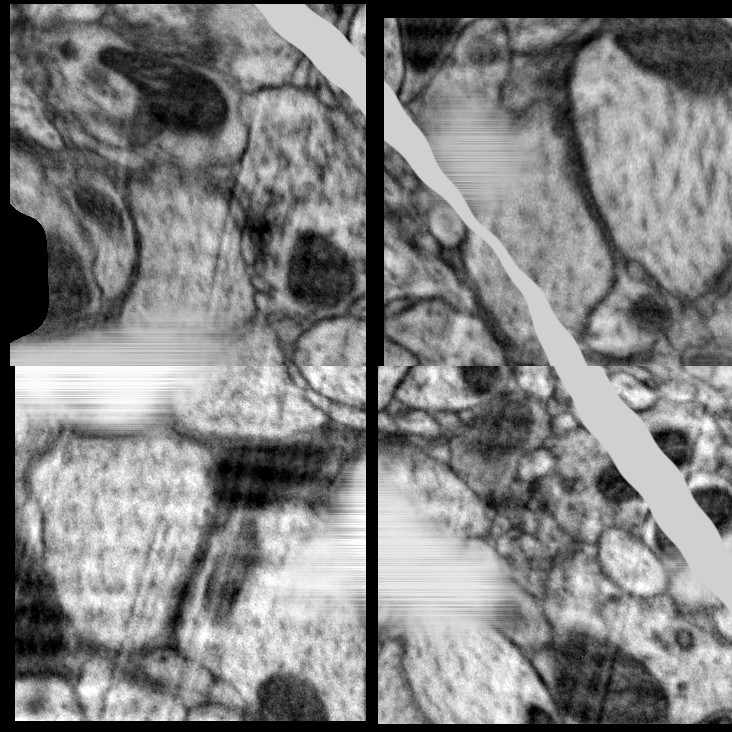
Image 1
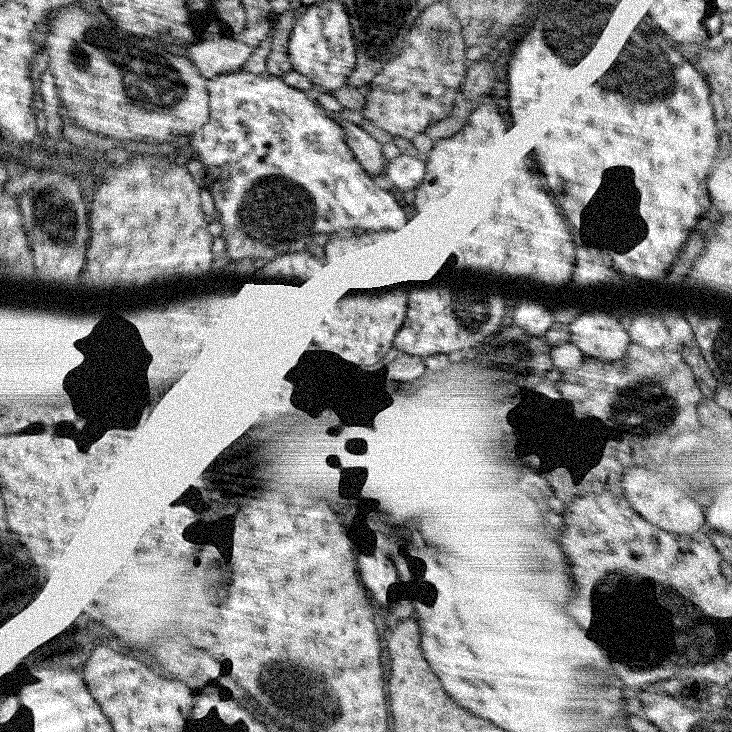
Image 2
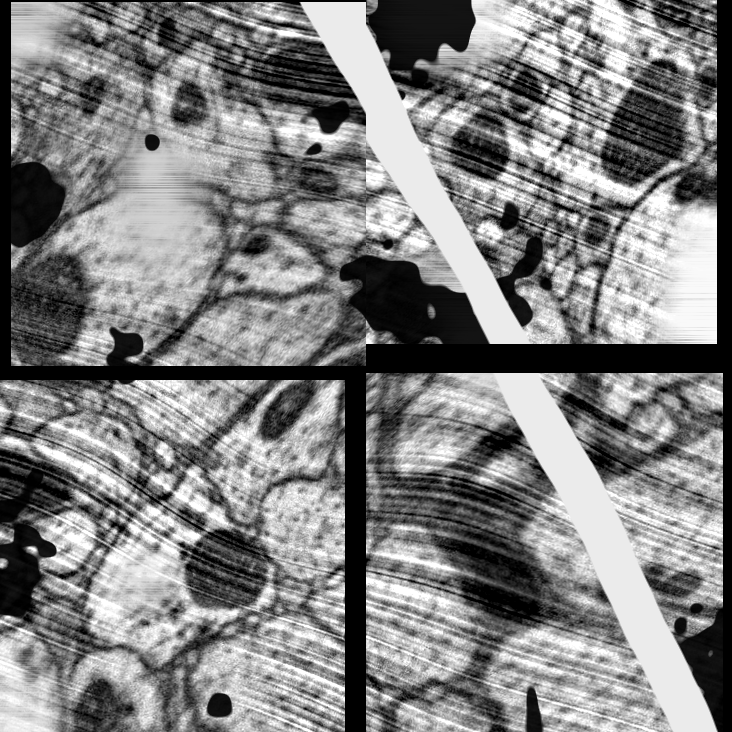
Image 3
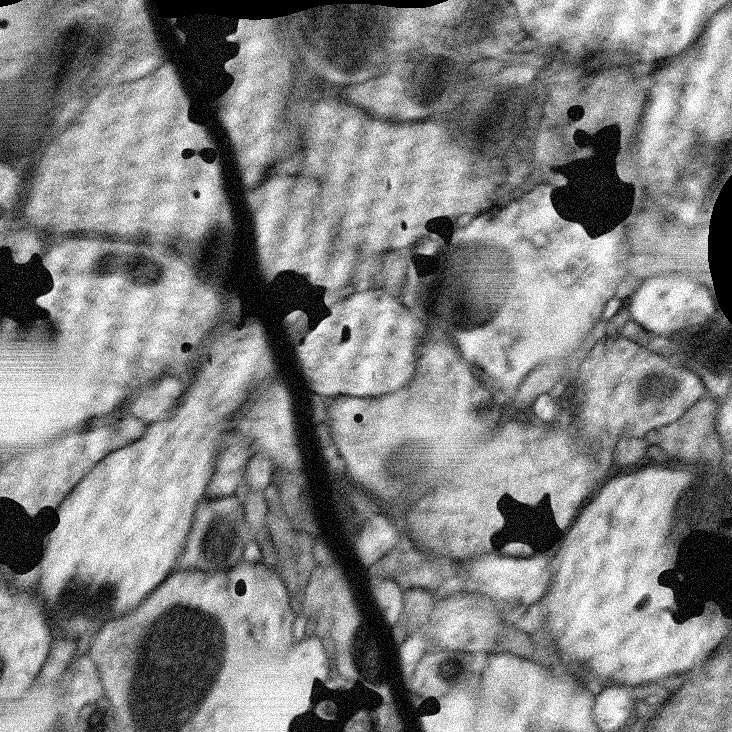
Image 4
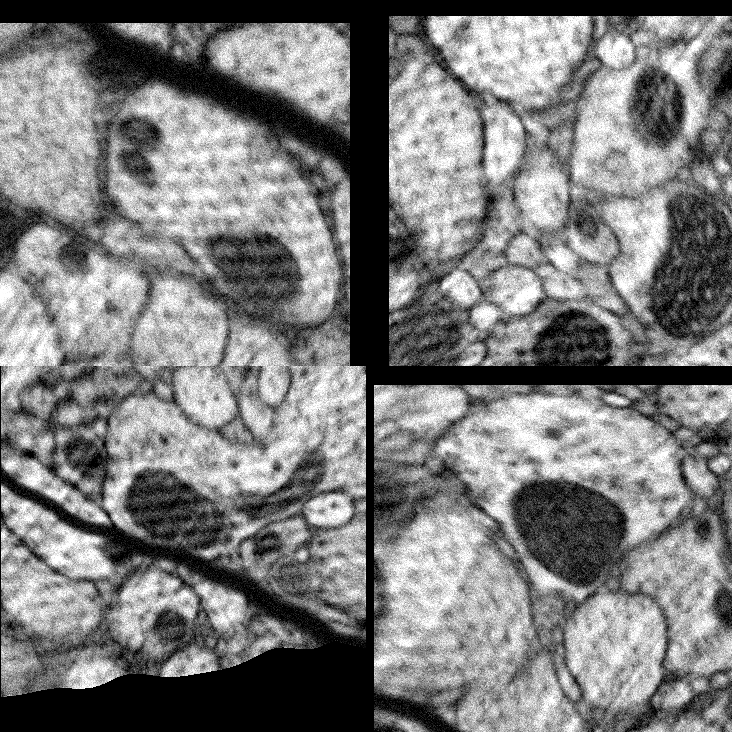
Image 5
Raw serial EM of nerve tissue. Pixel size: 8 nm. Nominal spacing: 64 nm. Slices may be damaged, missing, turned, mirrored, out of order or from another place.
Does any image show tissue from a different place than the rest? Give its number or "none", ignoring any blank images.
none

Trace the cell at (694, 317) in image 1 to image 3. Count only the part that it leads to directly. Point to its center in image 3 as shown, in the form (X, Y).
(264, 212)

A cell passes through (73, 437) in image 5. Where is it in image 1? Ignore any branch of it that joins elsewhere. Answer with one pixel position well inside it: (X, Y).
(521, 617)

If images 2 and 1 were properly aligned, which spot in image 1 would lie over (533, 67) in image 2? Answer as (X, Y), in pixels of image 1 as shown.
(600, 68)

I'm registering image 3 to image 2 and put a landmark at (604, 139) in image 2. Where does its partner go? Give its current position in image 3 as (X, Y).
(129, 295)

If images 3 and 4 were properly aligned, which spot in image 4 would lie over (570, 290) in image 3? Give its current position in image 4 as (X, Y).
(241, 468)

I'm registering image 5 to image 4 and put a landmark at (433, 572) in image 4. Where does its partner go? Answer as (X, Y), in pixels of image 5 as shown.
(493, 234)

